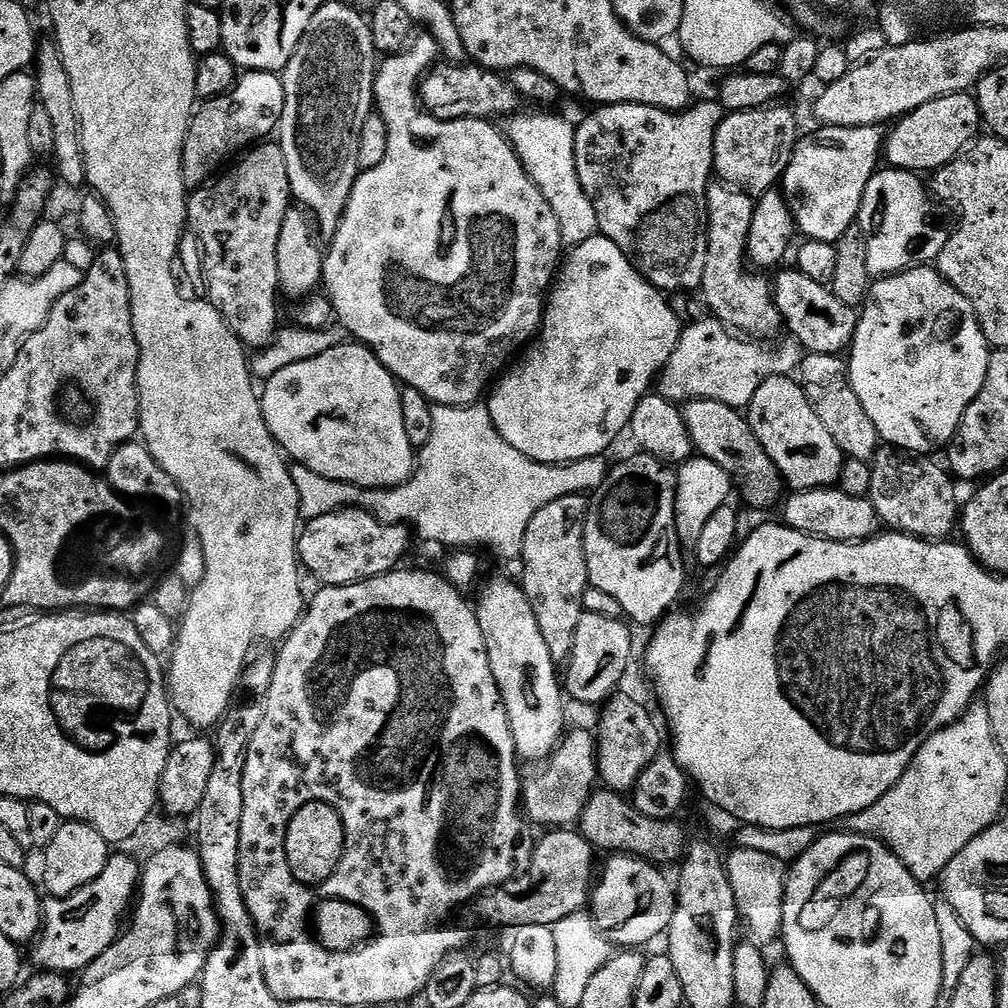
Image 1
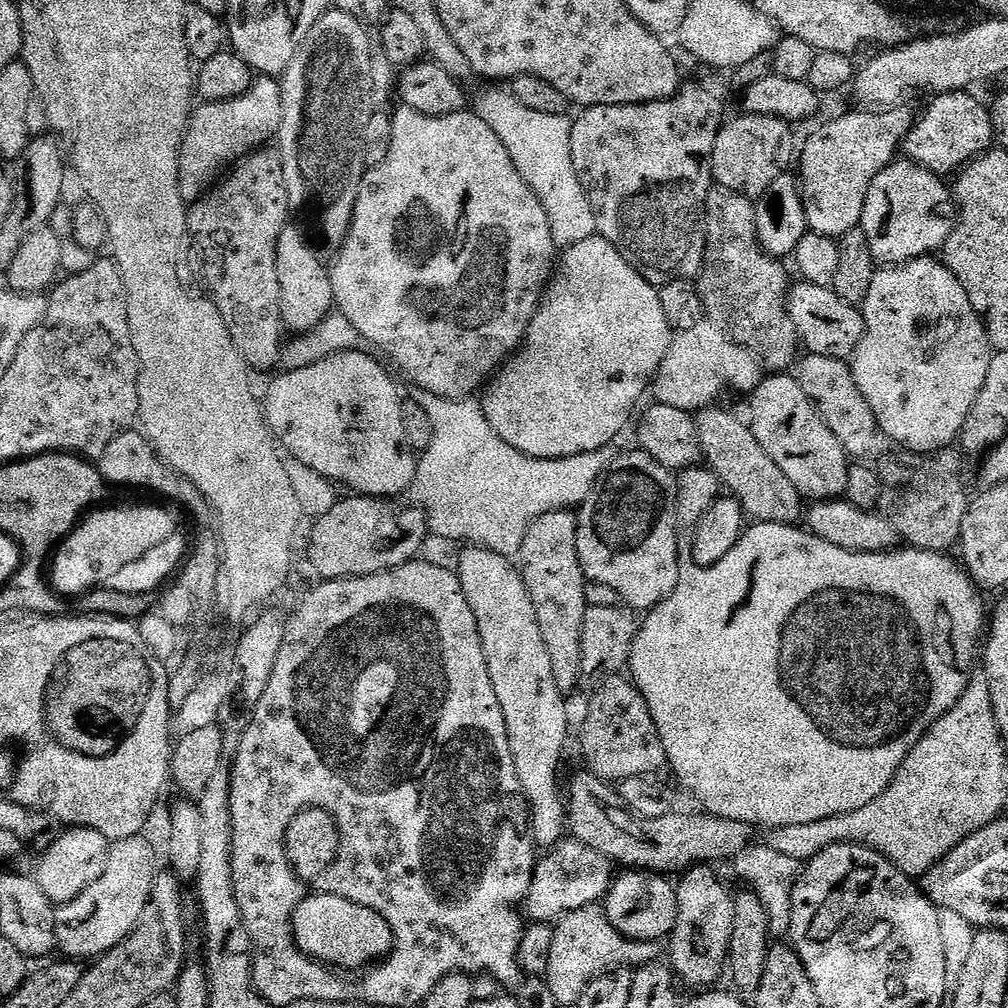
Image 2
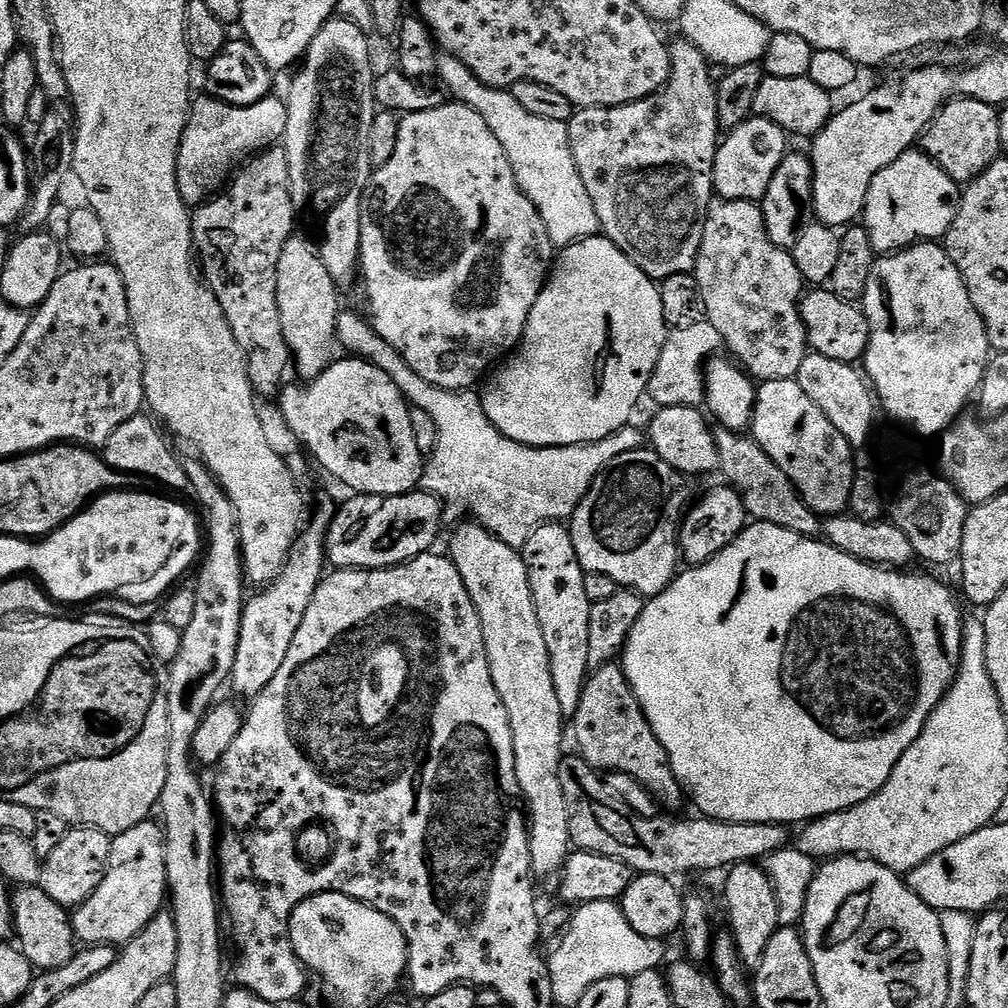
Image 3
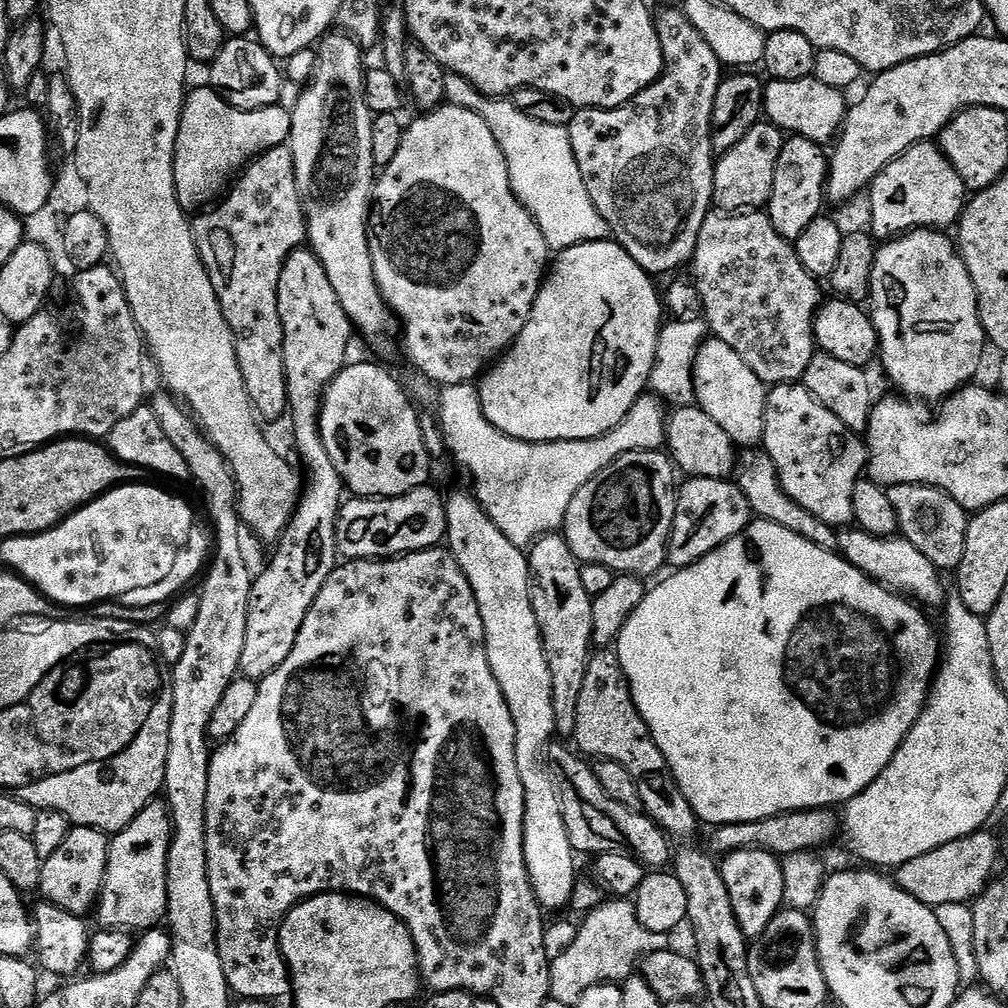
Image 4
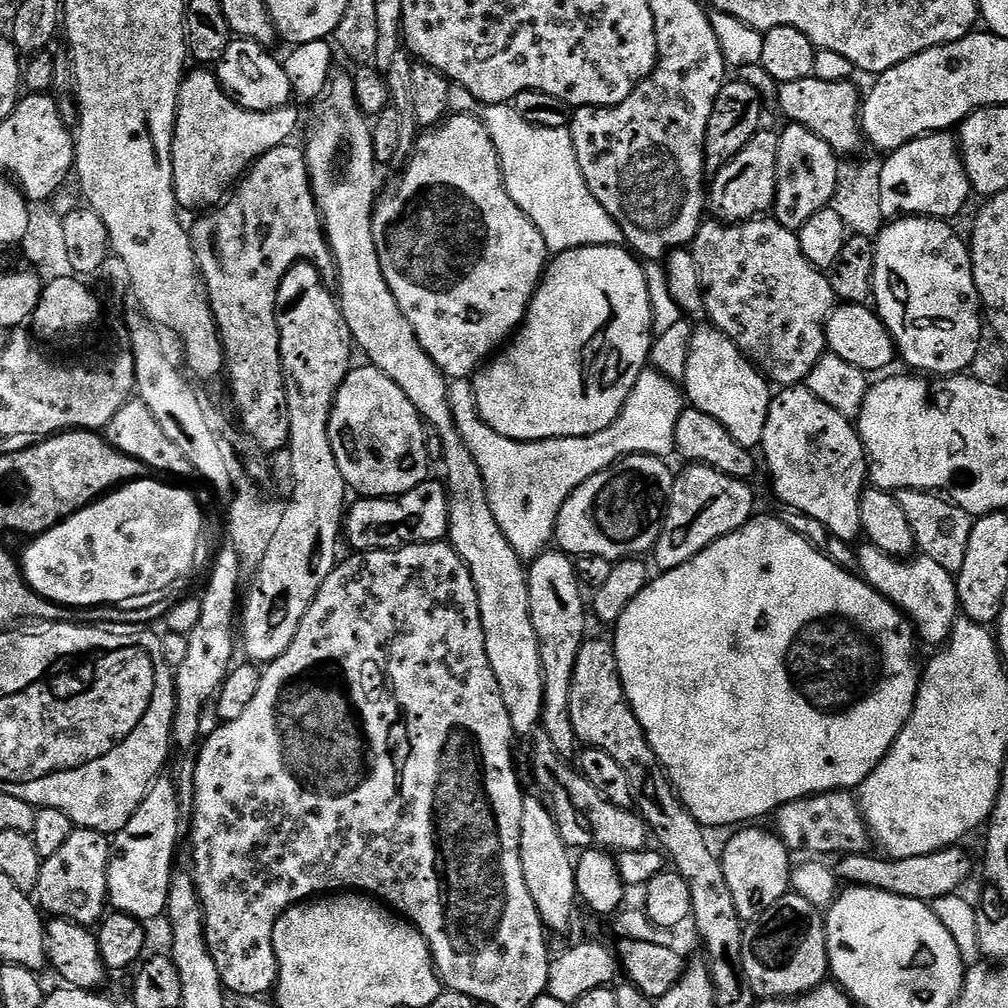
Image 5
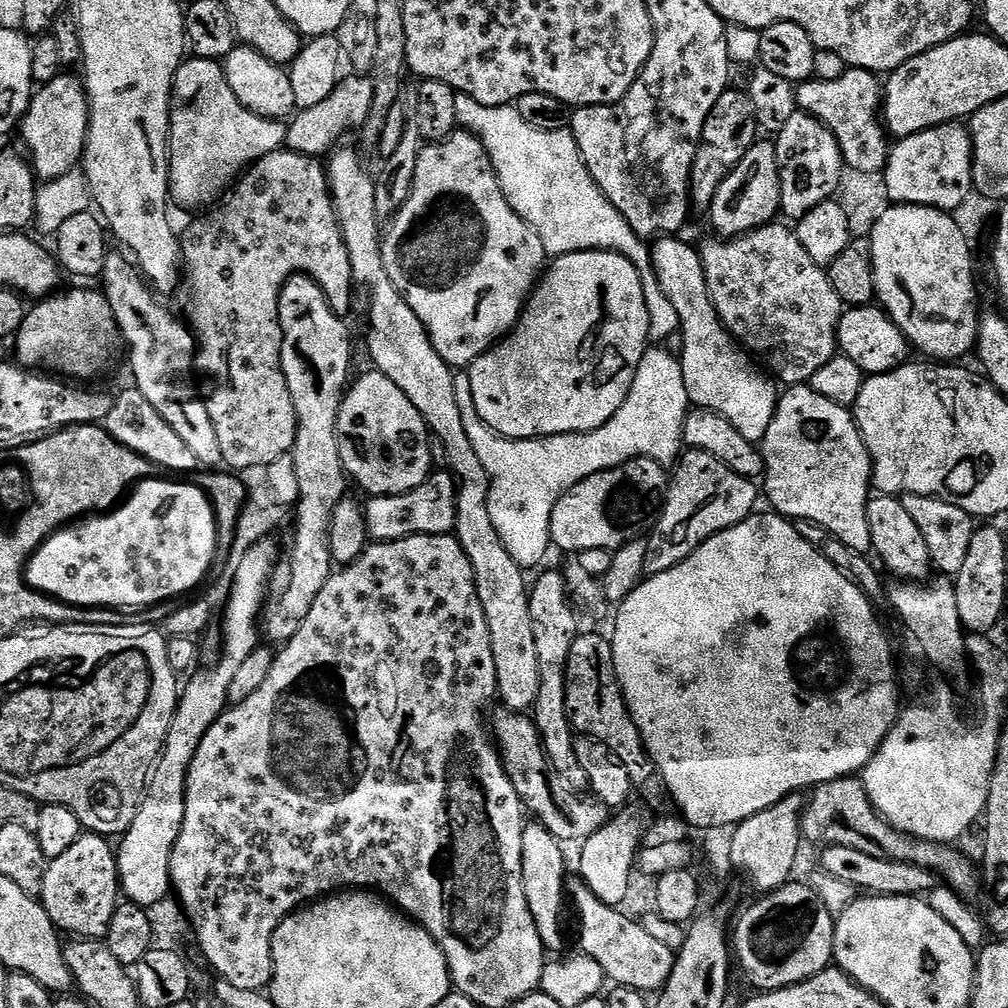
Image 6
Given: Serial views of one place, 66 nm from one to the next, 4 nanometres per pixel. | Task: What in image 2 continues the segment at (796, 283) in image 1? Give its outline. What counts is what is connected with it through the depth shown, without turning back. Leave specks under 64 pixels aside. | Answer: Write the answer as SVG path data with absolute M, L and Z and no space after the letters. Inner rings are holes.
M796 282L788 294L788 313L794 322L796 339L808 347L813 356L848 360L864 337L864 314L857 305L842 302L831 287L823 288L817 284Z

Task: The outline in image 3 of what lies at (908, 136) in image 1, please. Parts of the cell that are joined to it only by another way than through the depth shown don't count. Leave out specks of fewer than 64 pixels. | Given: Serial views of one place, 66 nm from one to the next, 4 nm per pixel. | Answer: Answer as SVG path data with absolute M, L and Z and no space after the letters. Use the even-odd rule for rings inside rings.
M961 96L949 100L920 137L918 144L922 151L950 178L954 183L966 186L974 178L978 178L996 160L1001 159L1000 114L997 105L971 100Z

